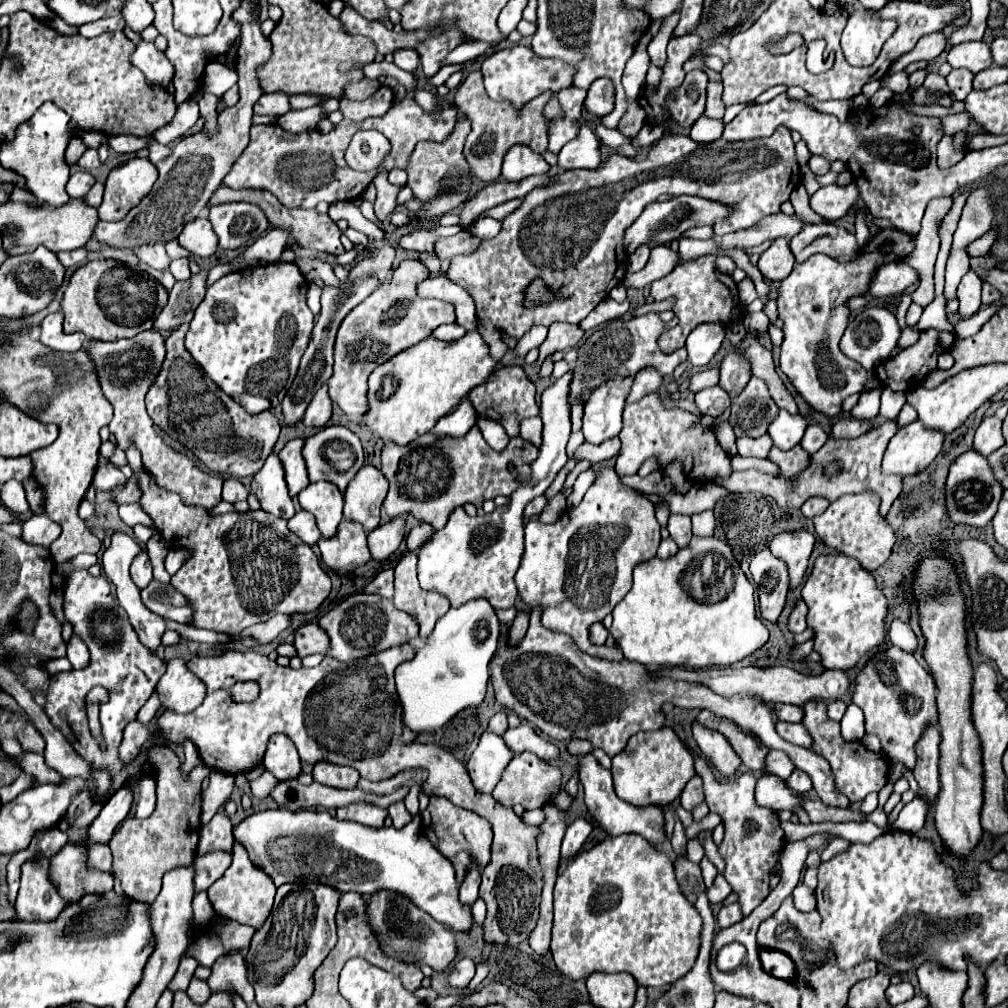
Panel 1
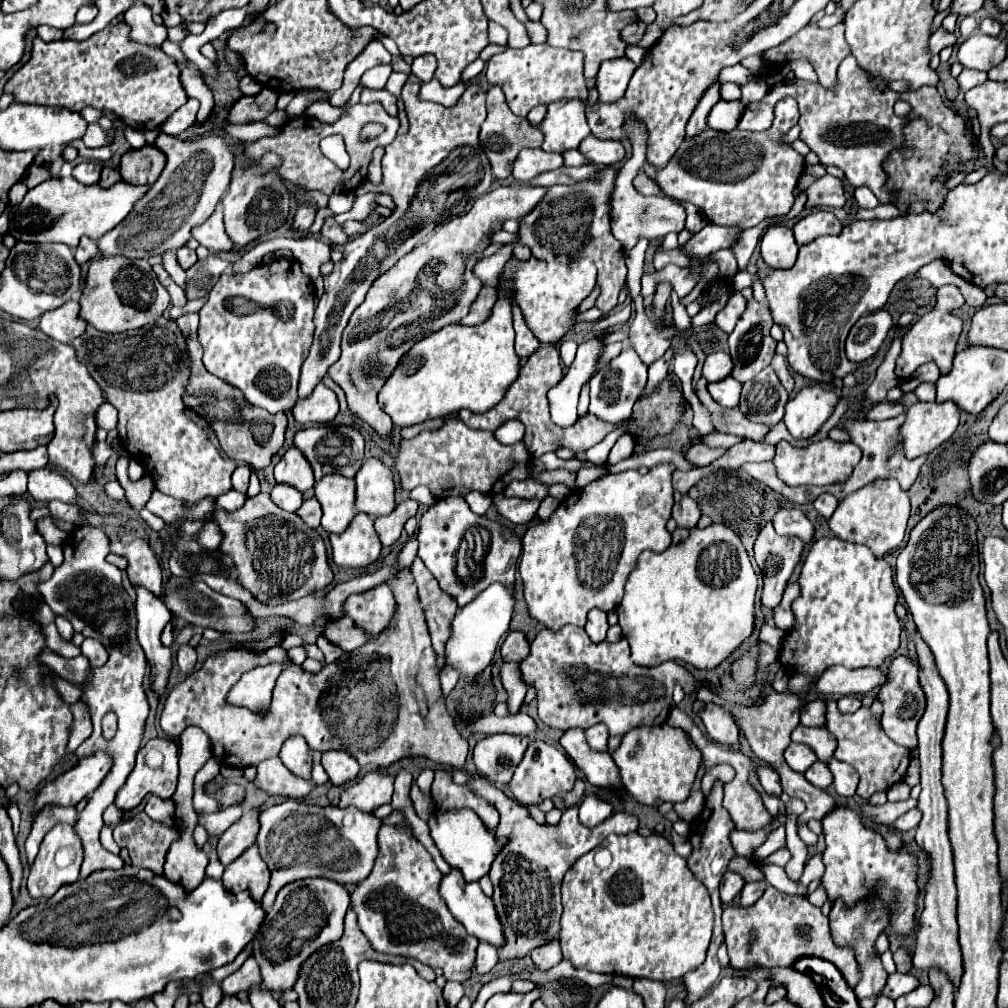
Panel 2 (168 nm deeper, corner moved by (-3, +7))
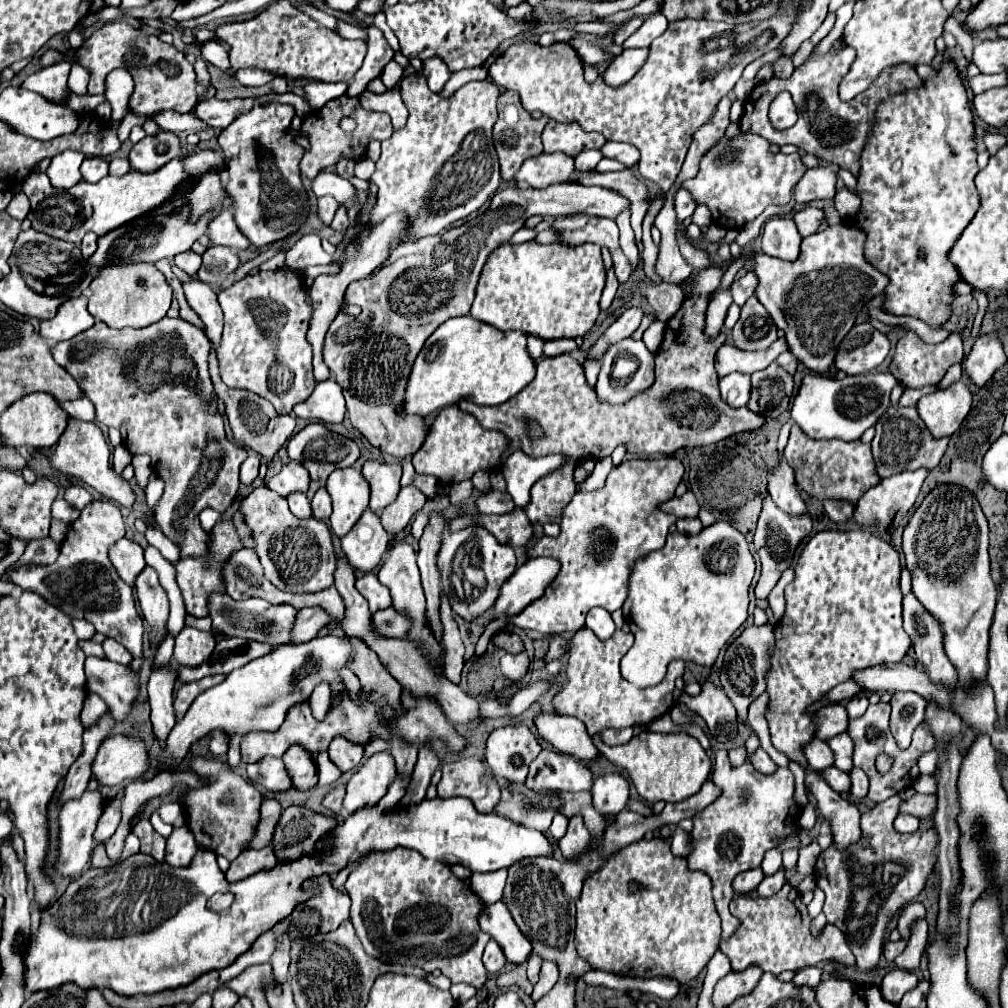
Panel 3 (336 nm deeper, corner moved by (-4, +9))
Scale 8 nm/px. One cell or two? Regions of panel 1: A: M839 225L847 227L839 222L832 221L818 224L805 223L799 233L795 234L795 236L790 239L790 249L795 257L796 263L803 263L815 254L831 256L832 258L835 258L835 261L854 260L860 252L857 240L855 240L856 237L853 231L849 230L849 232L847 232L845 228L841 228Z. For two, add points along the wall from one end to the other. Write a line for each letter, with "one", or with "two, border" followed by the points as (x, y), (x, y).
A: one

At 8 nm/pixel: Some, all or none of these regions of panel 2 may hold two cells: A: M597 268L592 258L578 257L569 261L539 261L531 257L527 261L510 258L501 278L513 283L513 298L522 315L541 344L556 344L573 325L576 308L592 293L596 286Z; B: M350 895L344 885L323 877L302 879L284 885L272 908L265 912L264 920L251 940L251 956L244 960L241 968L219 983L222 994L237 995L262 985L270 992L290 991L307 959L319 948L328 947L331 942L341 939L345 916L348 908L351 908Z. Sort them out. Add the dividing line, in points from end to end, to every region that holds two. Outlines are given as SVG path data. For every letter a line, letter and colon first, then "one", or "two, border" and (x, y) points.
A: one
B: two, border (251, 956), (258, 965), (262, 984)

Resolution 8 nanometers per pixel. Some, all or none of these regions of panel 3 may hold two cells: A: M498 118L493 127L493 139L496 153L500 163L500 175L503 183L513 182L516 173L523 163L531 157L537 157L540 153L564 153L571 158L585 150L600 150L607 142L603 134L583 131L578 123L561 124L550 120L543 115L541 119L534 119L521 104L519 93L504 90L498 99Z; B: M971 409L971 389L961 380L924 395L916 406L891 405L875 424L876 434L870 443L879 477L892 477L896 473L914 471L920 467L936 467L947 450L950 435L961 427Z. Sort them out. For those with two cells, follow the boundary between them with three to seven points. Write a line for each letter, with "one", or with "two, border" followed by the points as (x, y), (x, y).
A: two, border (550, 120), (544, 126), (541, 134), (541, 143), (544, 151)
B: two, border (916, 405), (918, 415), (936, 437), (949, 436)

